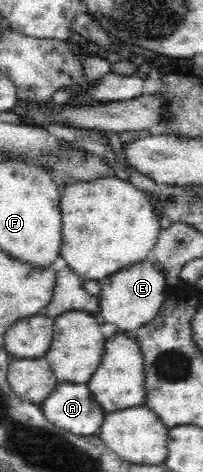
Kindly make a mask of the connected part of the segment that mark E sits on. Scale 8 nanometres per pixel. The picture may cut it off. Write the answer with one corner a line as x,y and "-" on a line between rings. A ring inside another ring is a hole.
151,258
141,261
140,265
120,270
120,273
99,282
98,312
105,323
116,326
118,334
137,331
156,317
169,287
165,283
165,274
155,262

